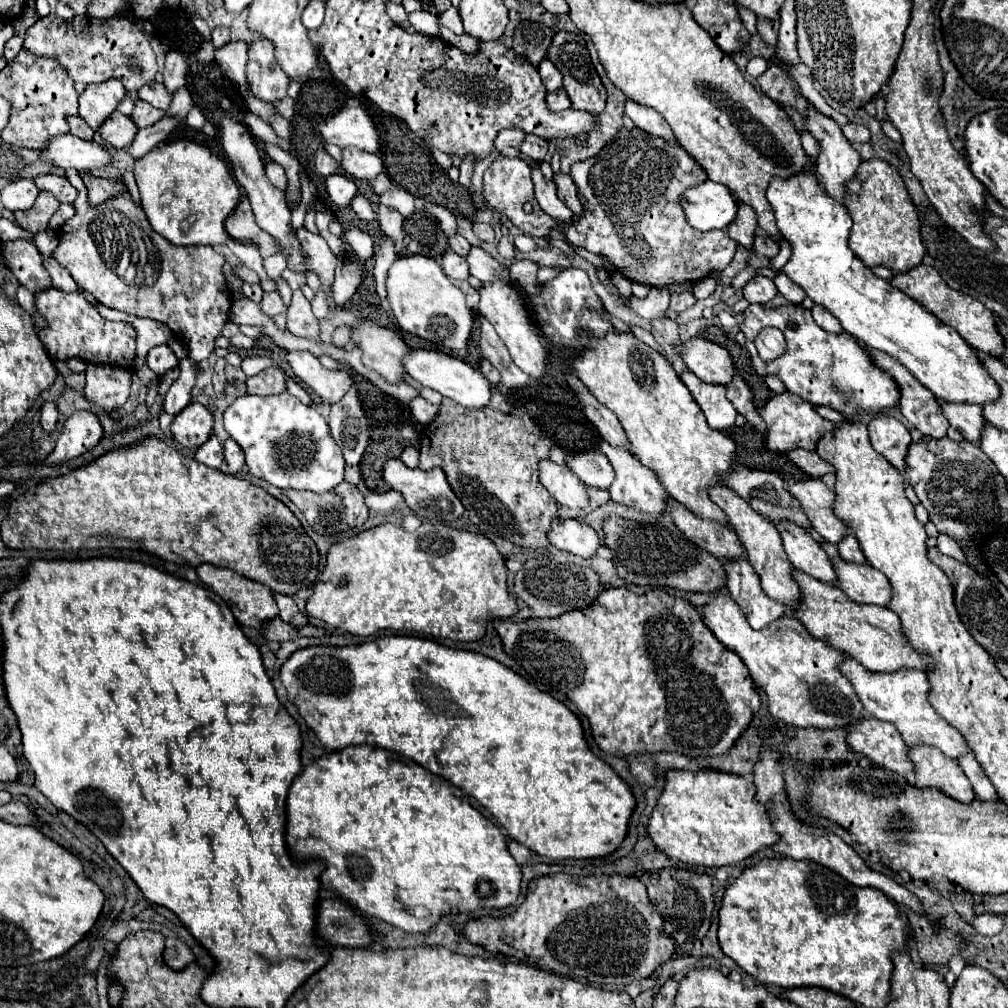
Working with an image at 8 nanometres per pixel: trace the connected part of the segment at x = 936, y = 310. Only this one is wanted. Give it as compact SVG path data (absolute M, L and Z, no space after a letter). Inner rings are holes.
M919 264L917 268L913 268L913 270L905 272L905 274L895 274L895 278L891 280L891 284L897 286L897 288L901 288L901 292L905 292L907 296L911 296L919 304L923 304L939 320L943 320L945 324L949 324L951 328L955 328L967 340L967 344L973 350L989 354L993 358L1001 358L1001 352L1005 352L1005 344L1001 344L1001 336L997 332L997 318L995 318L995 314L991 314L979 300L975 300L971 296L965 296L965 294L949 288L945 284L945 280L941 280L939 272L933 266Z

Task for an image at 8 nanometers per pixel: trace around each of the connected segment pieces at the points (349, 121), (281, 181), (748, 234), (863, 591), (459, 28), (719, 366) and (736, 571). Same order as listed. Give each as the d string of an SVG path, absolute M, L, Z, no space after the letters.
M343 106L335 116L325 118L321 124L321 136L329 144L337 144L339 148L357 146L365 152L383 156L379 142L379 128L373 116L365 108L349 108Z
M269 162L269 164L267 164L267 178L271 180L271 184L273 184L275 188L285 190L287 178L285 178L285 172L283 172L283 168L281 168L279 164L275 164L275 162Z
M739 202L737 218L735 218L735 222L733 222L733 224L729 224L727 234L729 234L735 242L739 242L745 250L749 250L751 254L755 254L755 252L753 252L755 228L757 228L755 212L753 212L749 206L745 206L745 204L741 204L741 202Z
M833 558L841 590L859 604L889 606L893 598L893 588L883 572L869 564L853 564L843 558Z
M453 6L441 14L441 24L447 26L447 28L449 28L451 32L455 32L455 34L463 34L463 24L461 24L459 12L457 12L457 8L453 8Z
M695 338L683 344L683 360L687 368L707 384L727 386L735 376L735 366L731 356L719 344Z
M733 560L725 564L727 588L731 598L741 606L749 624L755 630L765 628L773 620L779 620L785 614L785 606L765 596L757 572L753 572L747 560Z

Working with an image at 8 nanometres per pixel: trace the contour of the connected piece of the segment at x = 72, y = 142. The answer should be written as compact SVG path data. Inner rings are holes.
M73 134L55 136L41 154L49 164L59 168L75 168L79 172L107 170L113 162L113 156L105 146L97 144L95 140L81 140Z

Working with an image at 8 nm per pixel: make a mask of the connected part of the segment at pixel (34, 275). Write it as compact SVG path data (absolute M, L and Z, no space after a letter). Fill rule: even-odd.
M13 240L5 244L3 250L9 270L17 280L33 294L51 288L51 276L43 266L43 258L37 246L29 240Z

